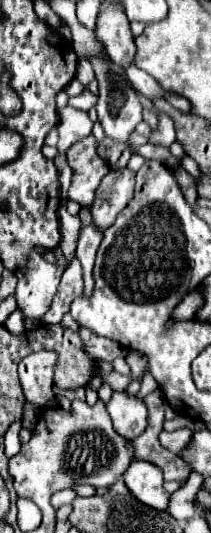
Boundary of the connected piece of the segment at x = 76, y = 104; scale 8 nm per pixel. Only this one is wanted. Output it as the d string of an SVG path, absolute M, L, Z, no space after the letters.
M84 90L80 96L74 96L74 98L68 98L68 106L72 108L78 108L78 110L84 110L88 112L90 108L96 106L96 96L90 94L88 90Z

